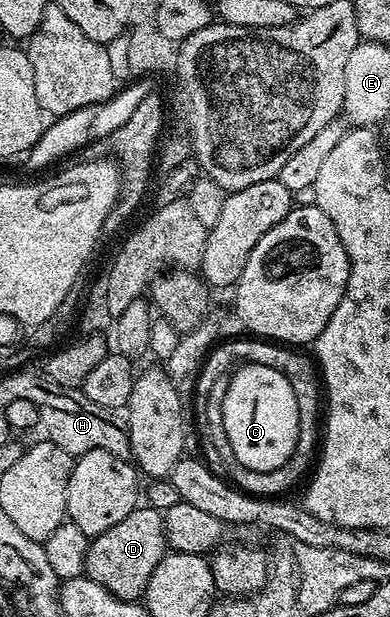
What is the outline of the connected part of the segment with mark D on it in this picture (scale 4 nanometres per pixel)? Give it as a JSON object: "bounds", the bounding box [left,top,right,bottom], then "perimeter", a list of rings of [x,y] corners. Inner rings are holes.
{"bounds":[84,506,169,601],"perimeter":[[[136,506],[129,518],[117,522],[117,526],[109,526],[105,534],[94,537],[87,545],[84,573],[90,580],[105,586],[109,594],[122,600],[142,601],[143,591],[149,586],[149,578],[153,578],[153,570],[168,555],[169,545],[163,512],[150,506]]]}

